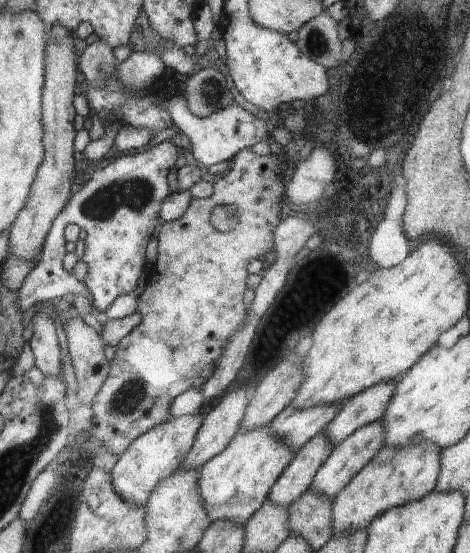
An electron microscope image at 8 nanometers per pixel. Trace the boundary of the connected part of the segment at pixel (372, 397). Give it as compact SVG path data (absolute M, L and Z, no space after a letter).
M397 379L376 384L345 400L336 418L321 433L339 444L358 428L381 420L396 389L396 382Z

